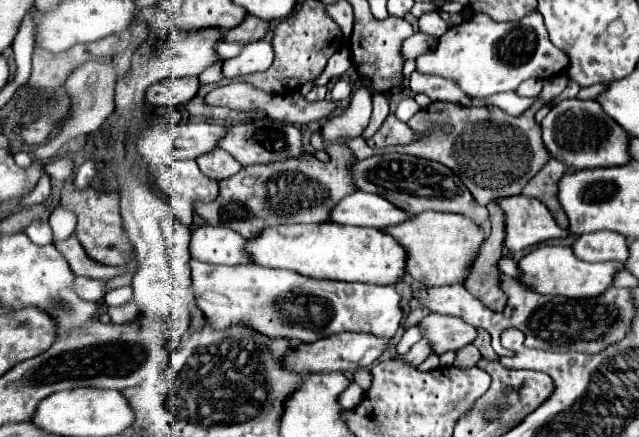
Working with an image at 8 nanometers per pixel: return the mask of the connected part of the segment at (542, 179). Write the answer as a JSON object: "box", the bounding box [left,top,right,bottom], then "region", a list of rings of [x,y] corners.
{"box":[522,157,574,227],"region":[[[550,157],[550,161],[538,171],[538,175],[534,179],[530,179],[530,183],[522,191],[522,195],[536,197],[542,203],[546,203],[546,207],[552,211],[552,215],[556,217],[556,223],[560,227],[568,227],[568,217],[558,201],[558,181],[566,173],[572,173],[572,171],[574,169],[568,169],[566,165],[562,165],[554,157]]]}

